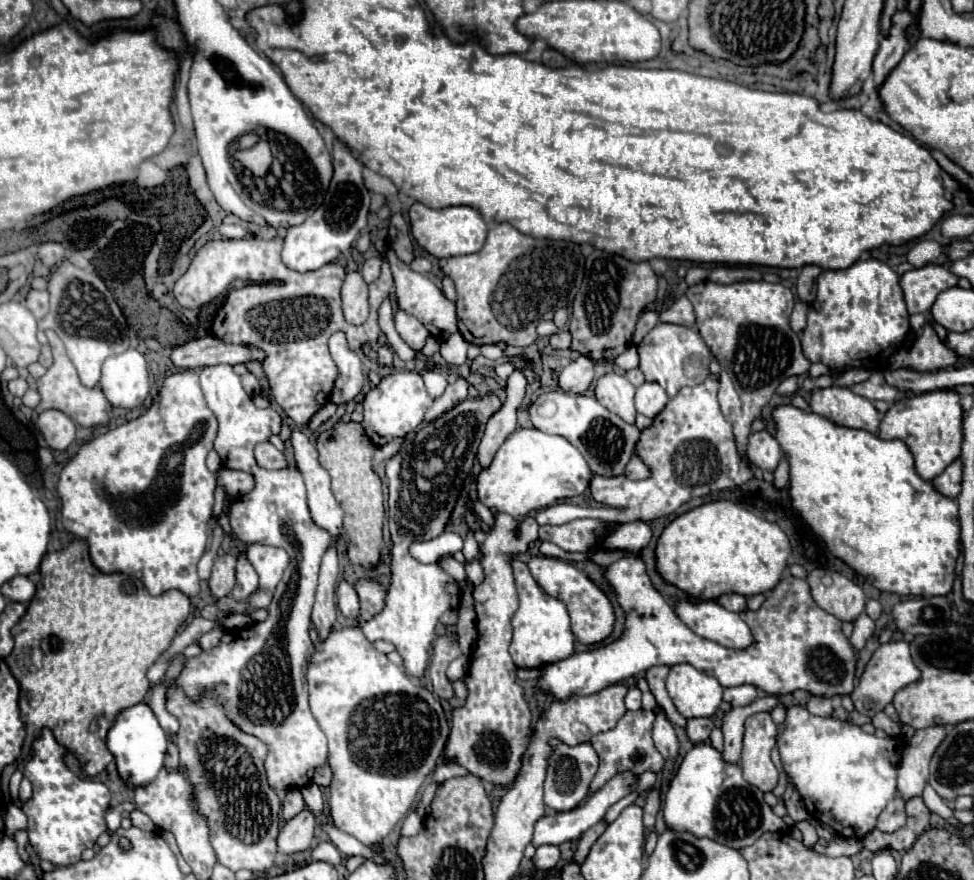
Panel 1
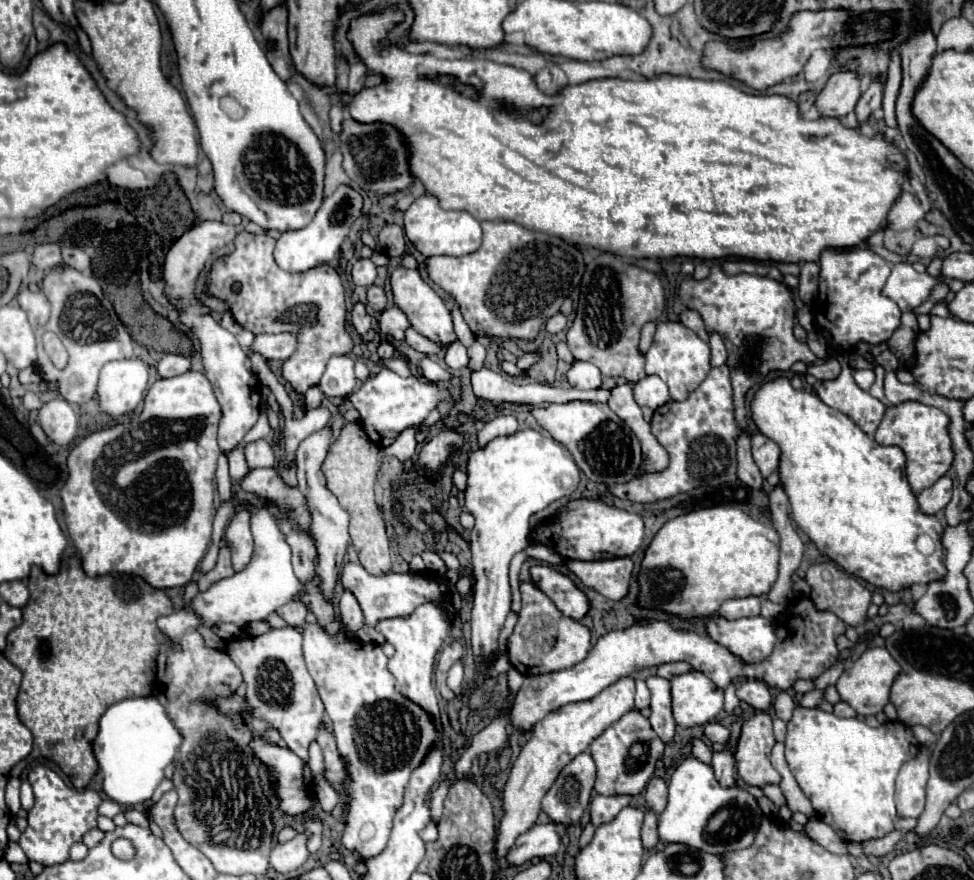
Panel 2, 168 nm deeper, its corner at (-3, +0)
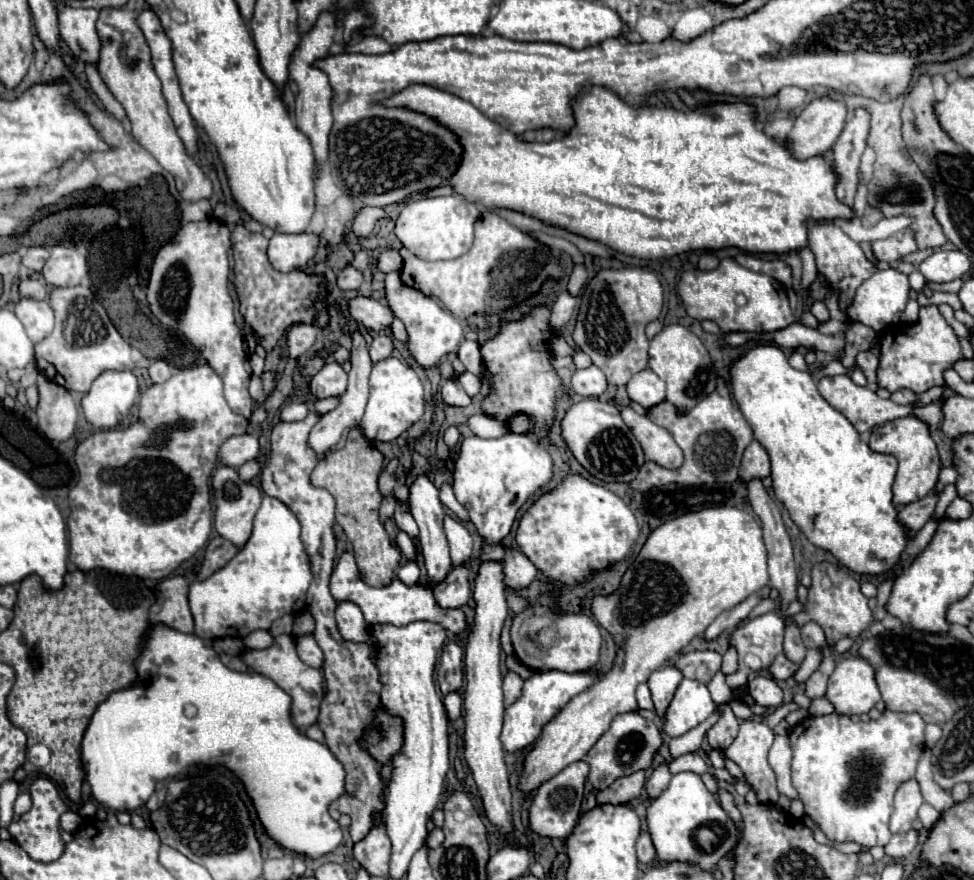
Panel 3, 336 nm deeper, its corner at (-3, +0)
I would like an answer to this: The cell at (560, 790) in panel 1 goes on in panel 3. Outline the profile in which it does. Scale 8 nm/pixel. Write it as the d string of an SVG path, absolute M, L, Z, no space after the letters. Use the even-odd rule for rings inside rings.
M574 762L568 768L564 768L554 778L546 780L538 786L538 790L532 796L532 804L528 808L530 814L530 828L542 836L542 838L566 838L570 836L572 828L576 826L576 820L580 816L580 806L584 800L584 780L588 776L588 764L586 762Z

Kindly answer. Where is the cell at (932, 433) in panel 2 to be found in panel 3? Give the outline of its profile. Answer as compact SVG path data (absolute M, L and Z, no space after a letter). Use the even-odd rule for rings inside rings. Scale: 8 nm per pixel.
M906 416L906 418L896 418L892 422L886 422L884 426L872 432L868 446L874 452L892 454L898 460L898 472L892 486L892 498L896 506L906 506L910 502L916 502L934 490L942 464L936 452L936 444L930 438L928 426L922 420L914 416Z

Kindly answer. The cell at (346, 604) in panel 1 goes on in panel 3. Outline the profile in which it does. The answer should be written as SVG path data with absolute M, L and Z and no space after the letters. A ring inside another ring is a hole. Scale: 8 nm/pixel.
M340 602L336 608L336 624L344 640L348 642L366 642L370 638L368 626L360 608L352 602Z

